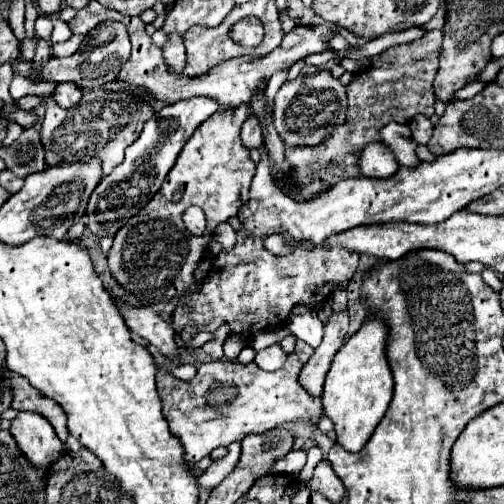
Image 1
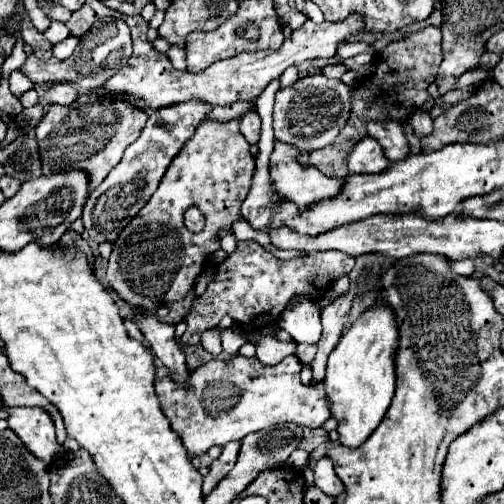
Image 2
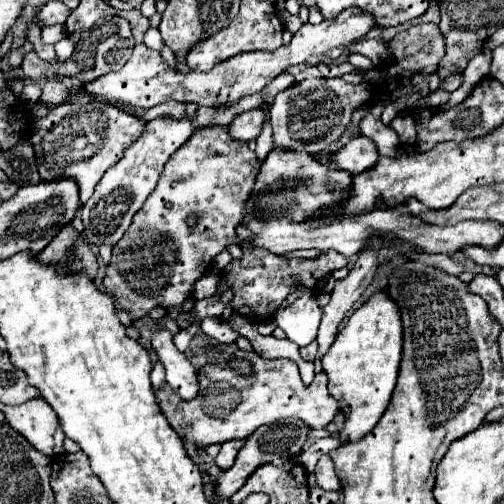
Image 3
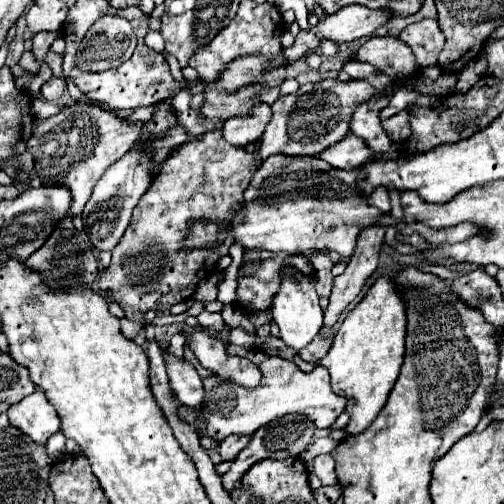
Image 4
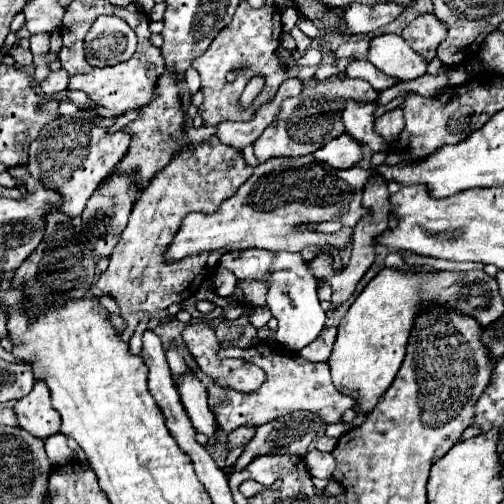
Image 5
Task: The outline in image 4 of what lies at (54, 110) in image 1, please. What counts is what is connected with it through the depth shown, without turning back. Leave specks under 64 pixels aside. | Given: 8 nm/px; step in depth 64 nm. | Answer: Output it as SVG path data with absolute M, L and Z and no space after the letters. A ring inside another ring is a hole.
M82 98L74 104L64 106L64 110L56 116L38 120L36 132L32 134L26 146L34 156L36 172L42 184L68 186L72 192L70 214L80 216L84 204L92 196L94 184L116 160L124 156L124 152L134 148L134 144L140 140L140 134L142 122L128 122L126 118L120 118L110 110L104 110Z

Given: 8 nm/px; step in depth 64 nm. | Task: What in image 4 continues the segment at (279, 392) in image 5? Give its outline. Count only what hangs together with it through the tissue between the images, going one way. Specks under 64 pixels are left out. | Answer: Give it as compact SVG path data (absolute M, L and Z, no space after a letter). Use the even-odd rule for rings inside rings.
M246 350L240 354L250 356L252 362L262 370L262 382L256 388L244 390L242 386L236 386L226 378L208 376L204 378L206 398L204 408L200 408L200 412L192 412L176 400L180 420L196 428L200 436L210 436L216 442L222 442L232 434L254 434L260 426L278 420L286 414L304 414L314 422L316 428L330 428L334 420L344 412L346 400L330 390L330 376L326 368L316 366L310 374L304 374L294 362L278 356L268 356L262 350Z

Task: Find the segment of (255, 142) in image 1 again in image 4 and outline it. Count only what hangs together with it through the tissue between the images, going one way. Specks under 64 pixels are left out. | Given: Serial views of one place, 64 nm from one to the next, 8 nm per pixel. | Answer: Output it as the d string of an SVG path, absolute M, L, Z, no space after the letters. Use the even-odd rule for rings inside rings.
M256 104L250 110L250 116L248 114L246 116L234 116L234 118L224 122L224 128L222 128L224 140L234 144L234 146L246 146L250 142L256 142L262 136L270 118L272 118L270 106L268 104Z

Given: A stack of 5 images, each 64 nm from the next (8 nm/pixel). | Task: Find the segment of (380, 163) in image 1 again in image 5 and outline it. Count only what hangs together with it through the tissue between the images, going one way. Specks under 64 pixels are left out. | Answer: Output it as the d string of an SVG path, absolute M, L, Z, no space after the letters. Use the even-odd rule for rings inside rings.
M342 134L316 150L314 158L332 168L350 168L362 160L362 144L348 134Z

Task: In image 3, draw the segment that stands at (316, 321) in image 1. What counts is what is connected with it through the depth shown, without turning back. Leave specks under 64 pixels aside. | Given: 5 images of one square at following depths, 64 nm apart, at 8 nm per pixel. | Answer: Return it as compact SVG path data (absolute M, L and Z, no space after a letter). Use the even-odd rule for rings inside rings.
M300 286L296 288L274 314L276 324L286 332L286 336L298 346L308 346L316 340L320 326L320 306L312 290Z

